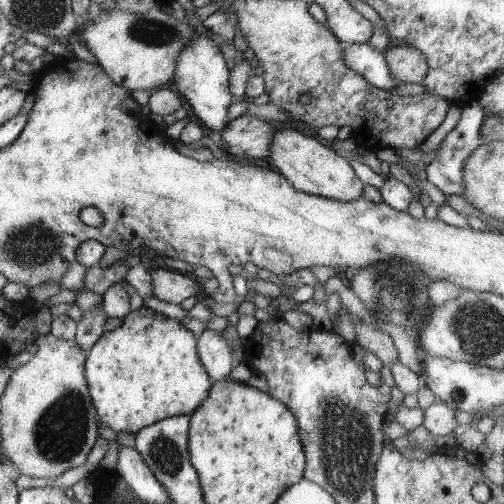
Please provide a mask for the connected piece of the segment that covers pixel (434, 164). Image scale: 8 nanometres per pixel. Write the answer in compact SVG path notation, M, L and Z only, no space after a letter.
M472 100L468 104L461 106L462 113L457 125L442 140L440 148L436 150L436 155L429 165L425 166L427 179L440 189L444 196L457 194L462 197L466 192L464 186L464 176L462 176L462 166L474 149L484 145L485 138L480 134L480 128L484 124L485 114L483 108L477 100Z

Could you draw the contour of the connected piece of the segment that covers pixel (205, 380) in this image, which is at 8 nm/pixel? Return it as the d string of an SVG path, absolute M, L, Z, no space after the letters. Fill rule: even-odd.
M141 307L123 318L120 327L106 331L87 352L85 376L100 425L115 432L136 434L142 428L177 416L190 416L208 398L212 382L198 358L197 337L178 319Z

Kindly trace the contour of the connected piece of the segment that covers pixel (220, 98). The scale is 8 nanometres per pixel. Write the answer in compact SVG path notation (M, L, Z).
M195 33L192 42L186 44L186 48L182 48L182 54L178 56L172 82L208 132L221 133L228 124L228 110L235 98L230 87L231 75L226 57L218 48L218 44L206 34Z

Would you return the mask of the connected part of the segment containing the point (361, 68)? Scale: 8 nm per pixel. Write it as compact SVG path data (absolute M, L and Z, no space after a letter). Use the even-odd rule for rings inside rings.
M344 44L344 64L363 76L372 86L391 91L401 85L390 74L384 52L378 52L368 44Z

